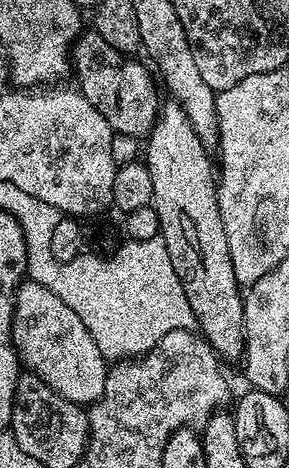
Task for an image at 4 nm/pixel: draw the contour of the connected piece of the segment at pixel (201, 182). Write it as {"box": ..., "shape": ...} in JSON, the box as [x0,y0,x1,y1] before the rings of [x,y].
{"box":[145,101,244,360],"shape":[[[174,101],[158,108],[151,134],[145,139],[145,162],[149,177],[153,177],[153,197],[151,198],[157,221],[159,235],[168,247],[169,258],[176,269],[177,278],[185,291],[186,300],[193,309],[195,327],[198,334],[207,340],[209,346],[220,360],[243,358],[243,297],[244,292],[233,273],[233,263],[229,261],[228,242],[225,241],[225,225],[221,225],[219,212],[219,189],[217,175],[213,170],[213,159],[207,148],[193,133],[193,125],[185,117],[185,109]]]}

